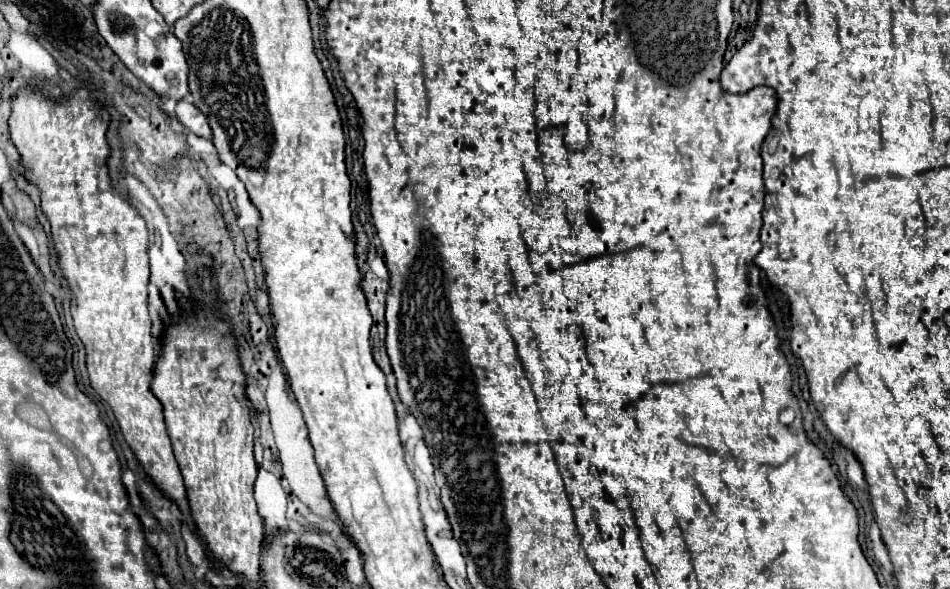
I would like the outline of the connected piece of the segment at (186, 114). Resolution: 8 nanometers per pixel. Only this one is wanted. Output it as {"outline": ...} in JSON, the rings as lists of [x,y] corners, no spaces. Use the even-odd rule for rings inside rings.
{"outline":[[[182,99],[176,105],[176,117],[178,121],[190,129],[194,135],[204,137],[204,139],[212,139],[212,129],[208,125],[208,119],[204,117],[204,113],[200,113],[200,109],[196,109],[190,101]]]}

